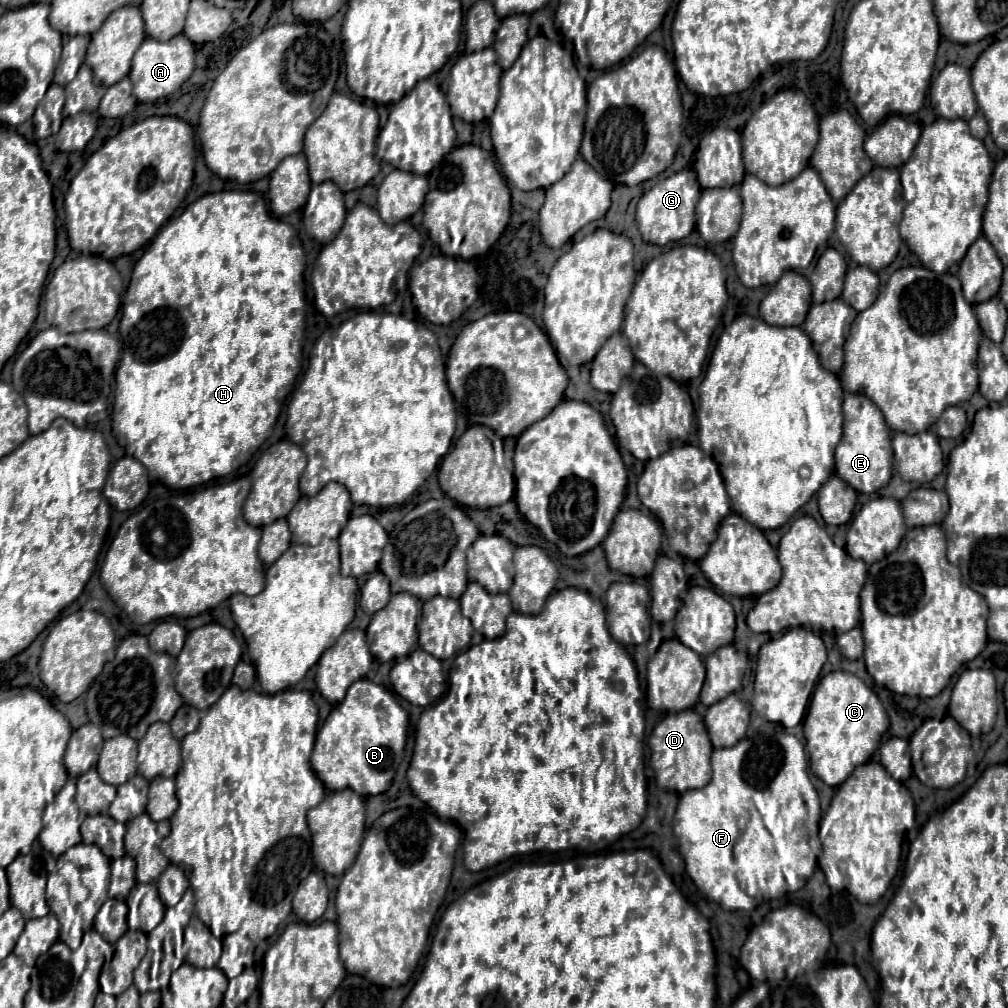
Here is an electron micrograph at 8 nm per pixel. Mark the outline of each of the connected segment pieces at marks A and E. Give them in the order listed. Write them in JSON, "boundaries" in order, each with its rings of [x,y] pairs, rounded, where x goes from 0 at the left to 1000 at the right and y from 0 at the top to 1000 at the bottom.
{"boundaries":[[[[177,34],[167,42],[145,38],[141,46],[135,50],[131,58],[131,67],[127,73],[127,77],[133,83],[131,93],[137,97],[137,101],[153,101],[157,97],[163,97],[175,91],[188,77],[190,69],[192,69],[192,46],[185,36]]],[[[839,389],[837,391],[837,431],[829,444],[829,470],[845,480],[851,488],[863,490],[879,482],[885,474],[885,438],[883,438],[883,425],[877,419],[875,409],[861,397],[857,391]]]]}

